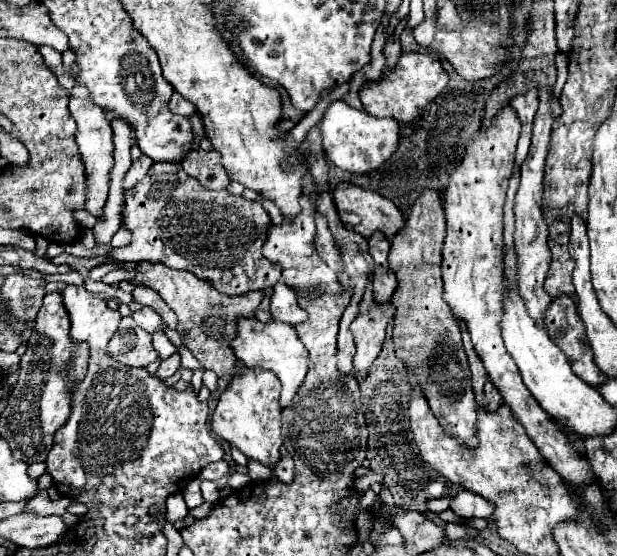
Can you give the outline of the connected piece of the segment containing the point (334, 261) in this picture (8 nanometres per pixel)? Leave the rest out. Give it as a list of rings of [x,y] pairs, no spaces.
[[[314,211],[314,221],[316,221],[316,237],[314,237],[314,247],[318,251],[318,255],[330,265],[330,269],[334,269],[336,273],[342,271],[342,259],[340,259],[340,249],[336,247],[336,241],[328,229],[326,217],[320,215],[318,211]]]

